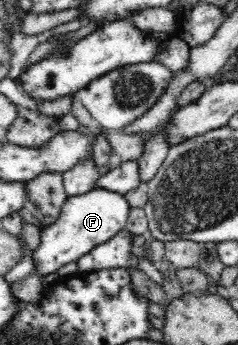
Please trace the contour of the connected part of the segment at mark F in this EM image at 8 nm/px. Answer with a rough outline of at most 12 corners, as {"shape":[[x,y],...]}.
{"shape":[[103,188],[67,197],[33,251],[42,277],[126,227],[131,208]]}

